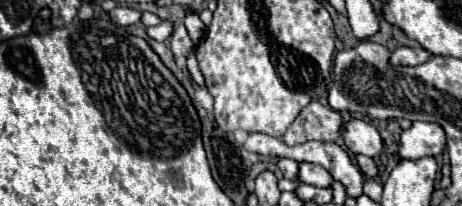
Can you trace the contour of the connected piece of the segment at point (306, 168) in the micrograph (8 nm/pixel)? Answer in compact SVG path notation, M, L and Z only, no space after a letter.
M310 162L300 164L300 180L306 184L312 184L312 186L318 186L318 188L328 188L332 184L330 172L324 170L322 166L310 164Z

